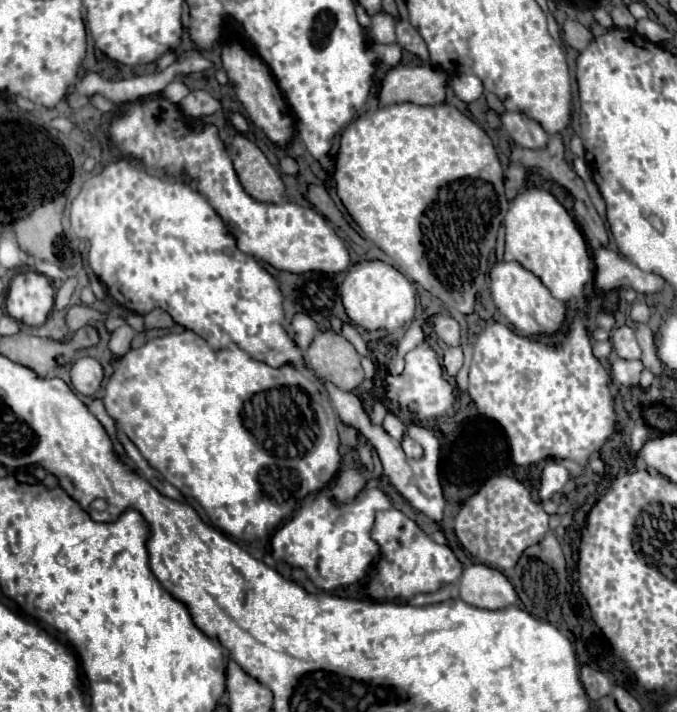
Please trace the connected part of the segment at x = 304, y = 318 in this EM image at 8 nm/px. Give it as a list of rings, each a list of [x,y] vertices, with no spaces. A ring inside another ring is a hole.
[[[297,313],[297,315],[293,317],[293,321],[291,321],[293,341],[295,341],[303,351],[311,345],[313,337],[317,335],[317,331],[319,331],[317,323],[315,323],[309,315],[305,315],[305,313]]]

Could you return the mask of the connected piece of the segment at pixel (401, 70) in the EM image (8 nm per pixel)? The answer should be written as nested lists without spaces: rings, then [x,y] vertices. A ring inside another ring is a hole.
[[[397,65],[381,81],[379,105],[415,103],[439,105],[445,101],[447,75],[431,65]]]

